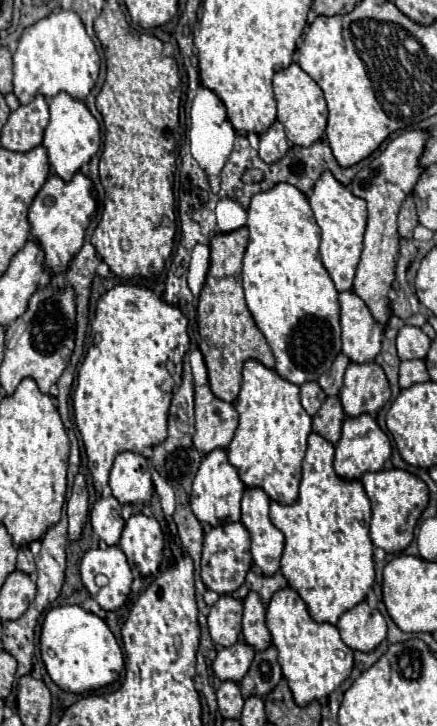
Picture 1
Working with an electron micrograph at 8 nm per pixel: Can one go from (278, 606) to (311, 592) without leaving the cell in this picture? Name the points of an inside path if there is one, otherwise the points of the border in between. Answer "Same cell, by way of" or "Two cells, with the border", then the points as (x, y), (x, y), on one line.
Two cells, with the border (289, 585), (300, 593), (302, 600), (308, 605), (308, 610), (316, 622), (329, 622), (336, 625)

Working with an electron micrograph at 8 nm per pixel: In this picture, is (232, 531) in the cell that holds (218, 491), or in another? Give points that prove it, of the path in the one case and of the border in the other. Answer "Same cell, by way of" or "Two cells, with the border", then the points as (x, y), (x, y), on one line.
Two cells, with the border (206, 528), (212, 526), (219, 526), (221, 523), (224, 522), (241, 521)

